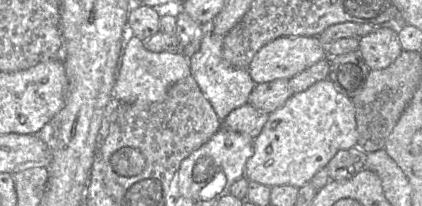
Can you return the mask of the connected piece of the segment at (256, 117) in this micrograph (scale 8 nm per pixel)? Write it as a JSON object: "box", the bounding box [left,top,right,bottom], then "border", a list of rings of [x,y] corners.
{"box":[222,103,269,139],"border":[[[246,103],[230,112],[222,121],[222,127],[255,139],[268,121],[269,114]]]}

